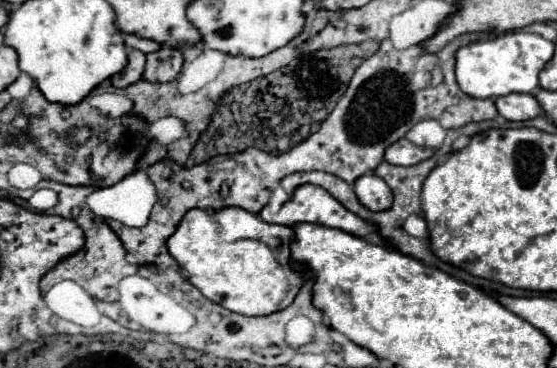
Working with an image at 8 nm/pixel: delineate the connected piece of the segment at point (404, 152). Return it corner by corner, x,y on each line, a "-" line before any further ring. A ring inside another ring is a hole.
399,139
385,149
383,159
387,159
387,163
391,163
391,165
409,167
409,165
417,165
417,163
429,159
431,155
433,155
433,151
425,151
423,147
413,147
413,143
405,143
405,139

